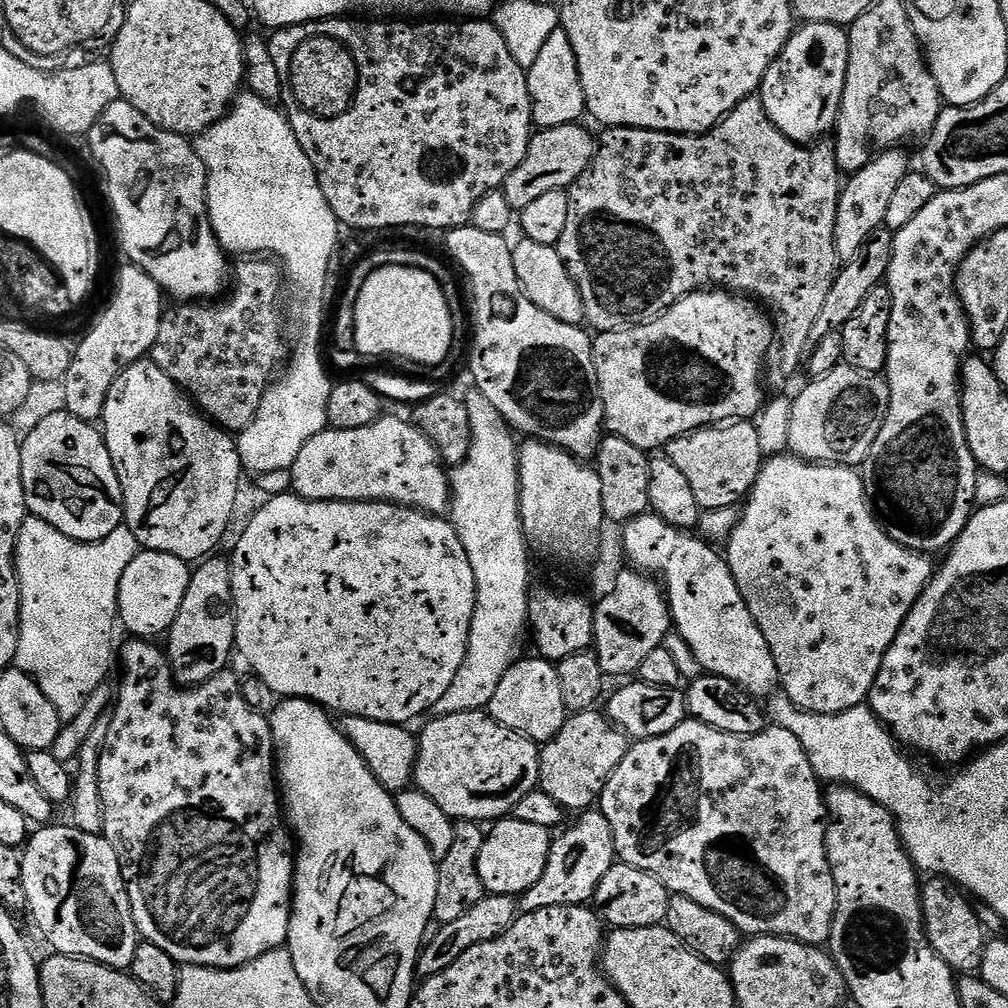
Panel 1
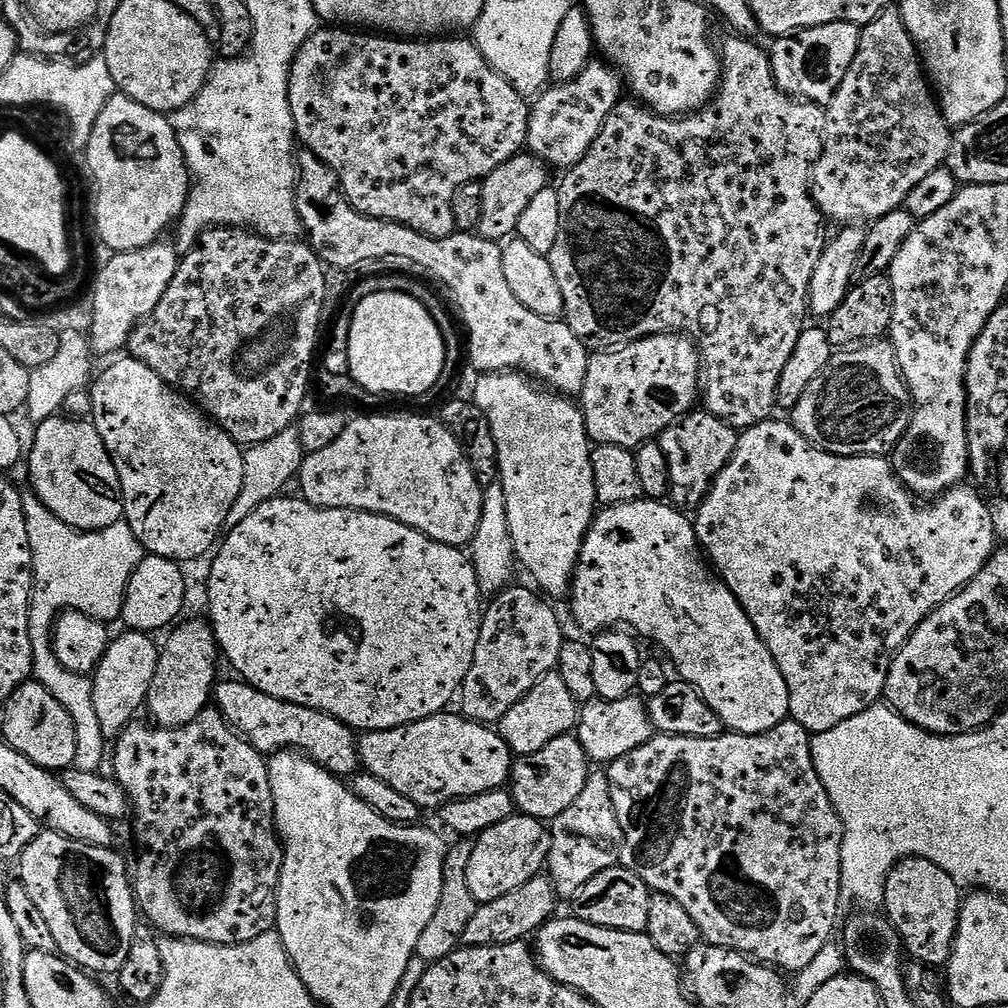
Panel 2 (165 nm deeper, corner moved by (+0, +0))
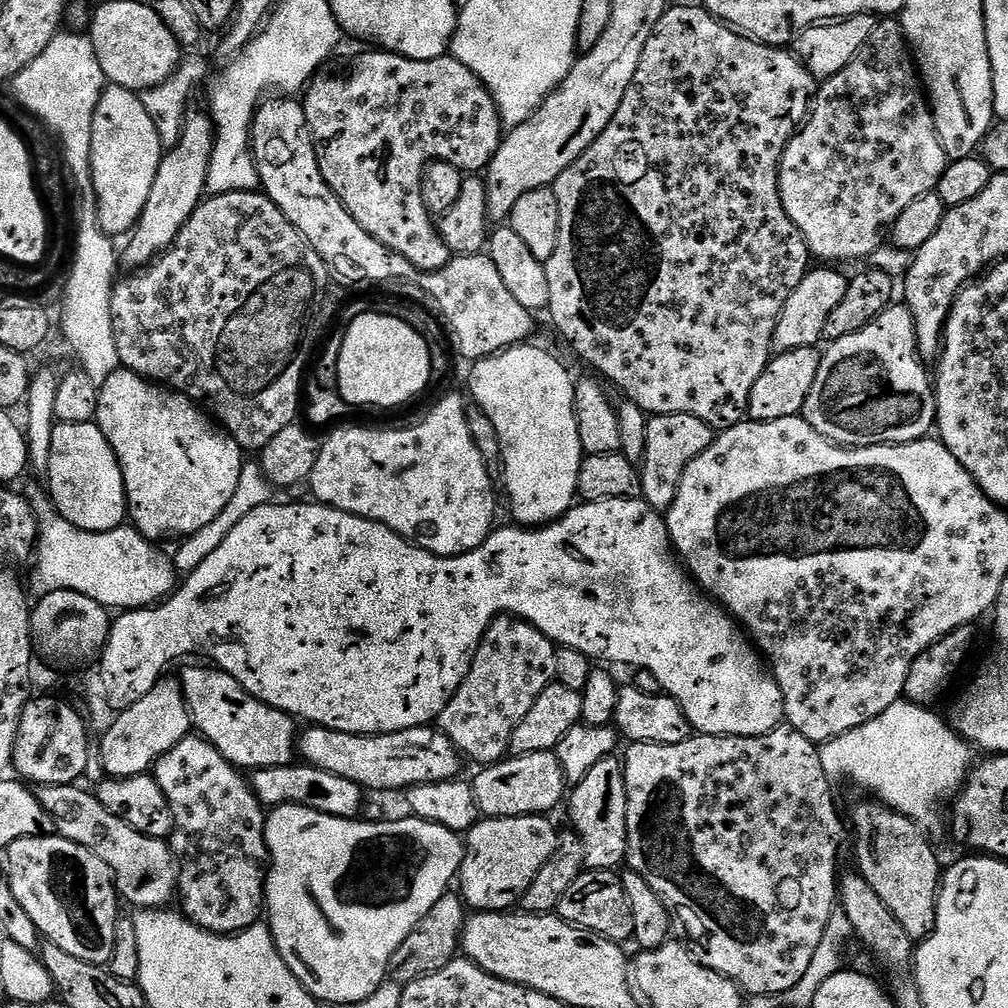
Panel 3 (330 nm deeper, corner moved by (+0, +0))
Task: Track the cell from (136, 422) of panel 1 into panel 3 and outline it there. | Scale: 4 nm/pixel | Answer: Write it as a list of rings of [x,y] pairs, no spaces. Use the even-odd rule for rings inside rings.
[[[116,371],[110,374],[110,378],[99,389],[98,410],[94,423],[102,430],[106,442],[110,442],[110,446],[116,455],[116,461],[120,464],[122,478],[124,479],[124,493],[128,495],[127,515],[130,517],[131,526],[151,542],[168,540],[171,536],[183,538],[202,530],[202,526],[210,526],[210,522],[214,522],[214,518],[218,518],[218,514],[222,514],[226,502],[230,502],[230,498],[234,498],[234,490],[238,490],[238,478],[242,478],[242,470],[246,463],[245,449],[241,448],[239,442],[233,436],[228,435],[223,427],[196,401],[167,386],[161,386],[151,380],[146,380],[136,372]]]

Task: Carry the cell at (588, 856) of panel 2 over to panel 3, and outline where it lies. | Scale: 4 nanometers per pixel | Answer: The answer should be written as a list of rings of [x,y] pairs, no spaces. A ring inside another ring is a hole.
[[[615,755],[598,762],[571,789],[566,800],[571,827],[584,847],[584,863],[592,870],[616,870],[628,854],[628,799],[626,786],[621,786],[624,766]],[[572,796],[572,797],[571,797]]]

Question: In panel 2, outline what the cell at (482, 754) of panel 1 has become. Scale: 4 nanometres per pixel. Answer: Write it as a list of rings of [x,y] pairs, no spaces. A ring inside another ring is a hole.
[[[445,710],[405,728],[366,732],[359,737],[363,771],[410,798],[421,810],[439,810],[463,796],[486,794],[509,783],[514,757],[495,727]]]

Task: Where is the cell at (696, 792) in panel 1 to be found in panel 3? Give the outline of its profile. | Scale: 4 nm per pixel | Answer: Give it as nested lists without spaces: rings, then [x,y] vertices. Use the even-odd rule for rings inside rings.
[[[790,726],[775,728],[773,732],[767,732],[765,736],[702,736],[693,735],[692,739],[677,744],[632,744],[629,747],[628,757],[623,757],[624,777],[626,778],[626,798],[628,799],[628,854],[626,864],[633,872],[637,872],[647,884],[654,889],[664,900],[668,913],[672,915],[672,923],[677,933],[681,932],[685,936],[683,939],[698,953],[698,959],[702,966],[722,974],[726,978],[734,981],[740,991],[749,997],[754,996],[781,996],[786,990],[798,986],[802,982],[802,974],[810,967],[810,962],[814,959],[814,954],[818,950],[818,942],[822,942],[822,934],[828,925],[830,914],[838,904],[838,871],[836,872],[836,859],[840,856],[840,843],[846,840],[846,824],[840,821],[840,812],[836,809],[836,800],[832,797],[833,781],[822,770],[822,758],[817,745],[813,744],[810,738],[798,734]]]

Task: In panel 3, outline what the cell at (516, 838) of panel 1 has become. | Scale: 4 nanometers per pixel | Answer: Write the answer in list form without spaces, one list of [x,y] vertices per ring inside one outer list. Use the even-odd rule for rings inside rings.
[[[547,815],[481,818],[466,834],[464,864],[458,877],[459,895],[476,912],[506,912],[515,909],[526,890],[538,878],[538,870],[556,852],[558,828]]]

